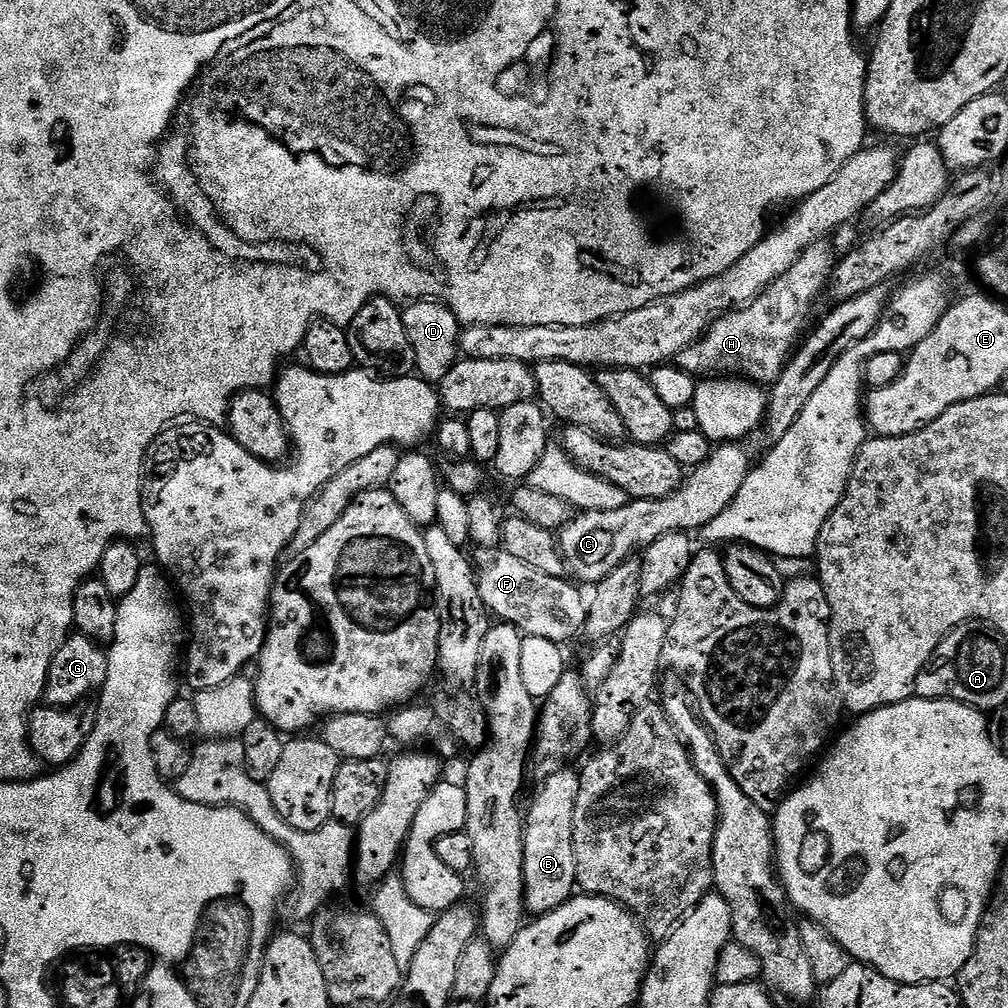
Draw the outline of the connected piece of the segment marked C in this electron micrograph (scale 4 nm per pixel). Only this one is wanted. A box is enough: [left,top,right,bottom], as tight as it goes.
[558,442,754,586]

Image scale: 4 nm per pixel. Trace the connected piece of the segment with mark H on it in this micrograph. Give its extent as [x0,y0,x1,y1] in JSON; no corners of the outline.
[675,242,837,386]

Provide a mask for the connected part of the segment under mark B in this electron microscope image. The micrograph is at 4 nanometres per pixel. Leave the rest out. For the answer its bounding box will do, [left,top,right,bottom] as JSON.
[523,766,580,915]

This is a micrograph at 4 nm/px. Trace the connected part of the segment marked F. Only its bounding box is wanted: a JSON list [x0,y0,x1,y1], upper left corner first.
[478,552,588,646]

